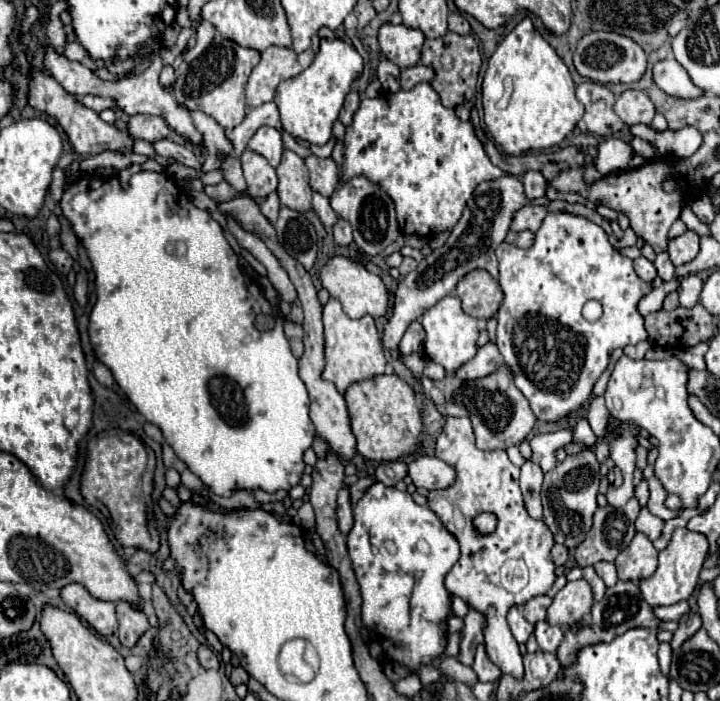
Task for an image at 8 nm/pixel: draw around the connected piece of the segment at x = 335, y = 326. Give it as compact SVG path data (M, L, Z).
M329 299L329 303L323 307L323 325L325 325L325 359L327 359L323 379L331 381L341 395L345 395L349 385L385 373L387 359L383 355L381 335L371 315L365 315L361 319L349 319L343 313L341 303L337 299Z

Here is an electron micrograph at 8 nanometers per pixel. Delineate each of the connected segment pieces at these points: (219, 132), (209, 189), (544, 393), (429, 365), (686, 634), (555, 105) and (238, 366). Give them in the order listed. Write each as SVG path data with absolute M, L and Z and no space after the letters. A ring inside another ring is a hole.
M193 111L191 117L193 117L193 123L197 125L197 129L205 137L207 153L205 153L203 171L218 169L221 165L219 153L222 151L231 153L233 151L233 144L227 139L225 130L216 121L213 121L209 115L205 115L201 111Z
M221 181L219 185L207 185L205 187L205 193L213 201L229 201L229 199L235 199L235 189L229 183L225 183L225 181Z
M549 213L535 233L531 249L519 249L511 243L497 247L499 259L499 285L505 299L499 309L497 325L497 347L505 359L505 365L515 377L517 389L527 397L535 417L545 423L567 421L571 415L591 399L593 385L607 369L609 355L617 347L637 345L647 339L643 317L637 311L639 299L649 293L649 283L637 279L633 261L617 253L607 241L605 231L585 217L569 213ZM595 299L603 305L603 317L599 321L585 321L581 315L583 305Z
M427 361L425 363L425 369L423 369L423 375L429 377L429 379L443 379L445 377L445 369L433 361Z
M687 613L687 615L679 621L679 629L677 629L675 635L673 635L673 641L671 641L673 651L675 651L677 647L681 647L681 643L685 643L685 639L691 639L699 629L701 629L701 617L699 617L697 613Z
M523 19L495 49L483 79L483 109L485 125L495 143L507 155L521 155L525 151L541 151L559 145L583 117L583 107L575 97L575 83L567 65L559 59L555 49L539 35L531 19ZM505 77L513 79L515 91L505 109L497 109L499 91Z
M141 171L133 175L127 189L121 187L117 177L111 177L111 179L83 177L77 183L73 183L69 189L65 189L63 199L61 199L61 209L63 209L63 215L71 221L75 235L87 247L89 259L97 273L95 275L97 277L97 303L91 311L91 323L89 323L91 345L95 349L97 359L111 369L117 385L131 399L137 411L149 423L157 425L163 431L163 437L171 445L175 455L215 495L231 497L235 491L241 491L241 489L243 491L261 489L267 493L275 493L279 489L289 491L291 487L297 487L305 471L303 451L309 449L315 439L315 427L309 419L309 393L307 393L305 383L299 377L299 365L289 349L289 341L283 333L283 323L277 323L275 329L265 331L265 333L255 329L255 317L259 313L271 313L271 305L265 301L265 297L261 297L259 287L241 273L237 255L229 247L219 223L213 221L207 211L193 207L185 191L181 191L171 177L165 177L165 173L153 173L153 171Z

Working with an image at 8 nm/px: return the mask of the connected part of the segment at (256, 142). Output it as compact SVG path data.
M261 127L249 141L247 149L263 155L271 167L277 167L283 153L283 141L281 131L275 127Z

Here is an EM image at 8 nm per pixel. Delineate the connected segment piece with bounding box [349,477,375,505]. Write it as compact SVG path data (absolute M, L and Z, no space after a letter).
M363 477L363 479L359 479L355 485L349 487L349 495L351 495L351 503L353 503L353 505L363 497L363 493L367 491L367 487L369 487L373 481L375 481L375 479L371 479L371 477Z

